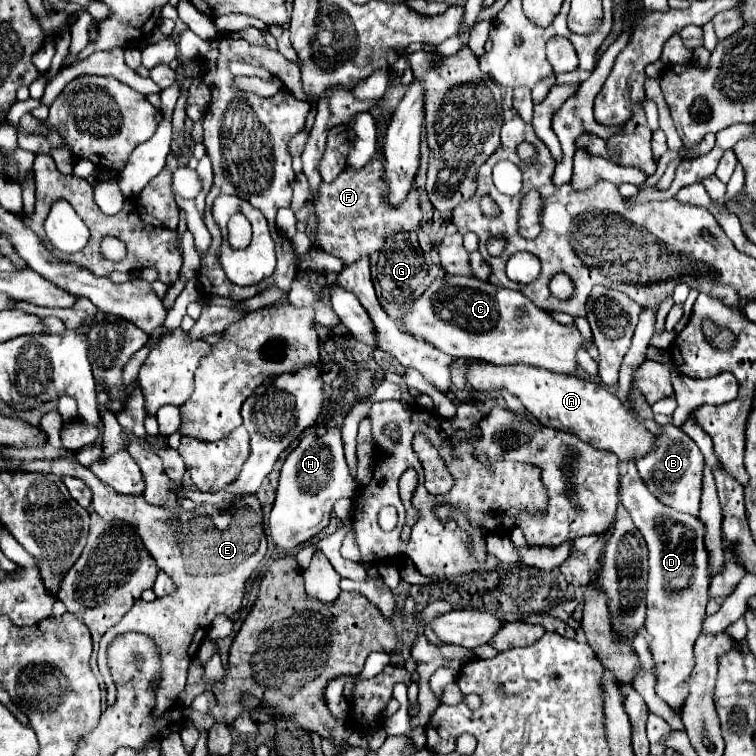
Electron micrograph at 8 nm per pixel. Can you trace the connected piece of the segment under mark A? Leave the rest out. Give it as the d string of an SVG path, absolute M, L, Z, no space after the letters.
M465 361L467 383L479 393L509 391L529 413L533 413L545 427L575 433L595 449L609 449L621 461L647 455L655 437L637 421L637 417L621 405L621 401L603 385L581 379L577 375L549 373L549 369L533 365L487 365L487 361Z

